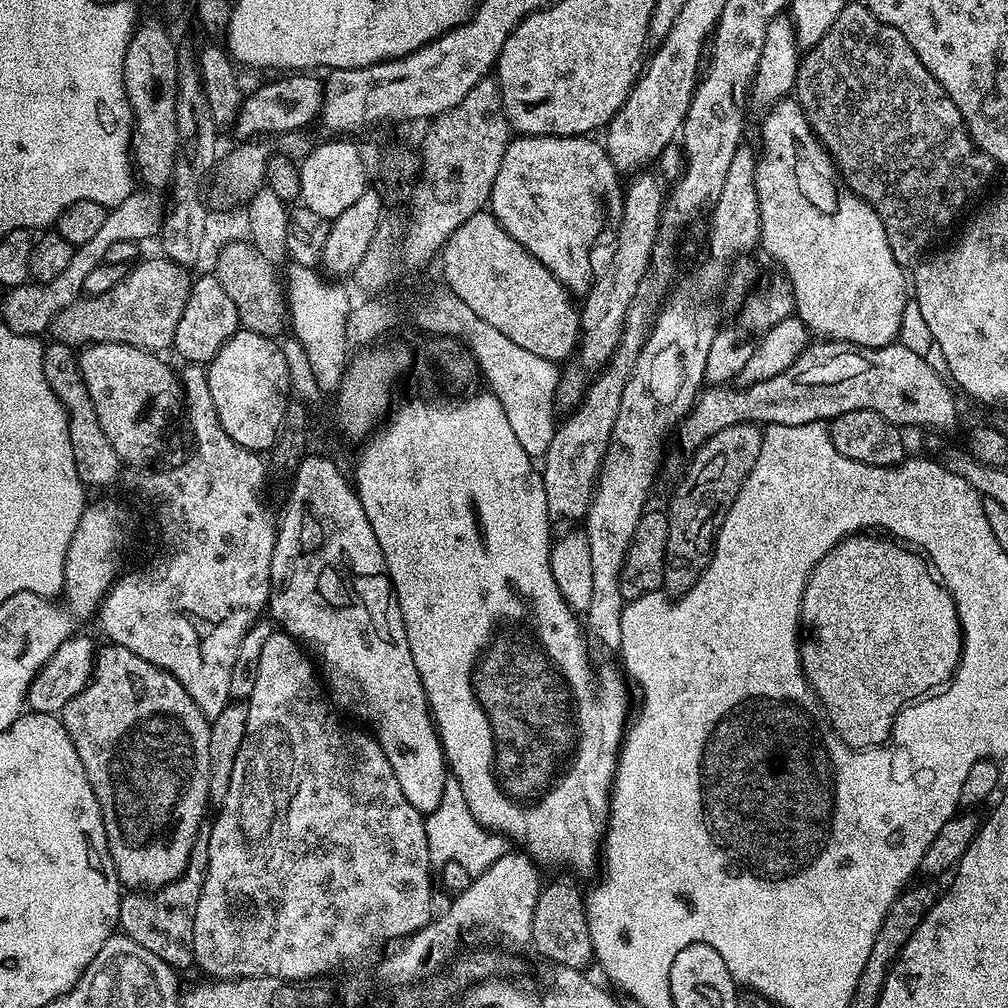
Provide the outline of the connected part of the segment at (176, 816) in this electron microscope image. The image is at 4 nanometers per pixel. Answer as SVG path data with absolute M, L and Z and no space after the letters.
M108 642L97 651L96 664L92 667L92 678L88 685L79 692L70 702L66 702L62 713L62 719L66 730L70 734L70 742L74 742L74 750L78 750L78 758L82 758L82 766L86 770L86 778L94 790L94 798L98 798L98 806L102 810L102 822L106 826L106 842L108 853L114 862L114 870L121 885L128 890L155 890L165 888L170 882L174 882L188 868L192 847L196 841L197 830L206 820L204 807L209 807L208 779L210 778L210 730L209 720L198 710L194 698L182 690L182 682L174 678L166 670L146 662L146 658L138 658L126 646Z

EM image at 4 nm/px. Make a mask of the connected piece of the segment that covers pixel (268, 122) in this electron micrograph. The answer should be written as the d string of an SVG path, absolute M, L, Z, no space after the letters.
M284 74L281 80L272 80L269 84L264 84L261 88L256 88L251 93L245 95L244 101L240 103L240 113L234 125L234 132L240 135L239 139L244 142L253 138L279 138L285 132L299 132L307 129L307 124L311 120L315 121L320 115L324 105L324 80L316 77L316 74Z

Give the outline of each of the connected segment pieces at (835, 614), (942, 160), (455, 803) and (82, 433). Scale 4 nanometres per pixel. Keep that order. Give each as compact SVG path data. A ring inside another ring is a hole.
M880 534L847 536L846 539L836 543L834 550L830 550L830 554L826 554L826 558L819 560L812 573L808 575L808 581L804 587L800 622L806 633L800 645L800 665L804 667L804 676L808 680L808 685L815 690L816 696L820 699L820 705L824 707L824 715L828 717L832 729L839 734L841 740L849 748L875 748L883 745L887 741L884 739L887 736L889 739L893 735L896 718L903 713L905 707L929 695L933 690L945 687L960 664L962 637L954 598L934 575L927 559L919 551Z
M854 2L850 6L846 6L842 10L842 14L838 14L838 18L834 18L834 26L830 26L830 30L826 30L826 34L822 34L822 38L813 48L807 49L803 53L800 67L796 69L794 96L800 101L804 117L812 125L812 130L816 133L820 143L828 149L833 161L838 165L838 172L843 183L857 196L862 197L878 214L878 218L886 230L890 250L894 250L894 258L899 264L915 265L933 247L931 244L959 218L960 211L991 182L992 175L998 171L998 165L995 160L990 158L990 154L983 152L972 141L972 136L968 133L967 126L964 125L962 114L956 109L954 102L946 94L946 90L942 90L942 86L934 78L934 74L930 74L930 70L926 70L926 66L922 66L922 62L916 51L910 46L910 42L906 42L904 35L898 30L894 30L894 26L883 24L868 9L867 3Z
M451 776L444 783L438 806L425 815L424 829L429 865L439 868L448 861L458 862L458 866L465 867L472 877L481 876L498 858L504 856L508 848L507 839L501 833L484 828L477 822L466 804L462 788Z
M45 343L42 372L46 374L46 382L50 382L50 390L54 390L58 402L62 402L66 410L70 446L74 449L74 467L78 469L78 478L83 482L85 489L104 488L107 484L114 483L120 476L122 462L114 446L110 446L110 438L106 438L106 433L98 422L94 402L90 402L90 390L86 390L86 382L80 373L77 349L70 344Z

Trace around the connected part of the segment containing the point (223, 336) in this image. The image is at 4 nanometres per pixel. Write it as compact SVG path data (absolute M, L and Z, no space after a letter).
M214 274L195 277L182 310L182 318L178 318L178 330L172 339L172 348L181 356L181 361L207 366L239 328L238 309L226 295L226 290L222 290L222 282L218 282Z

